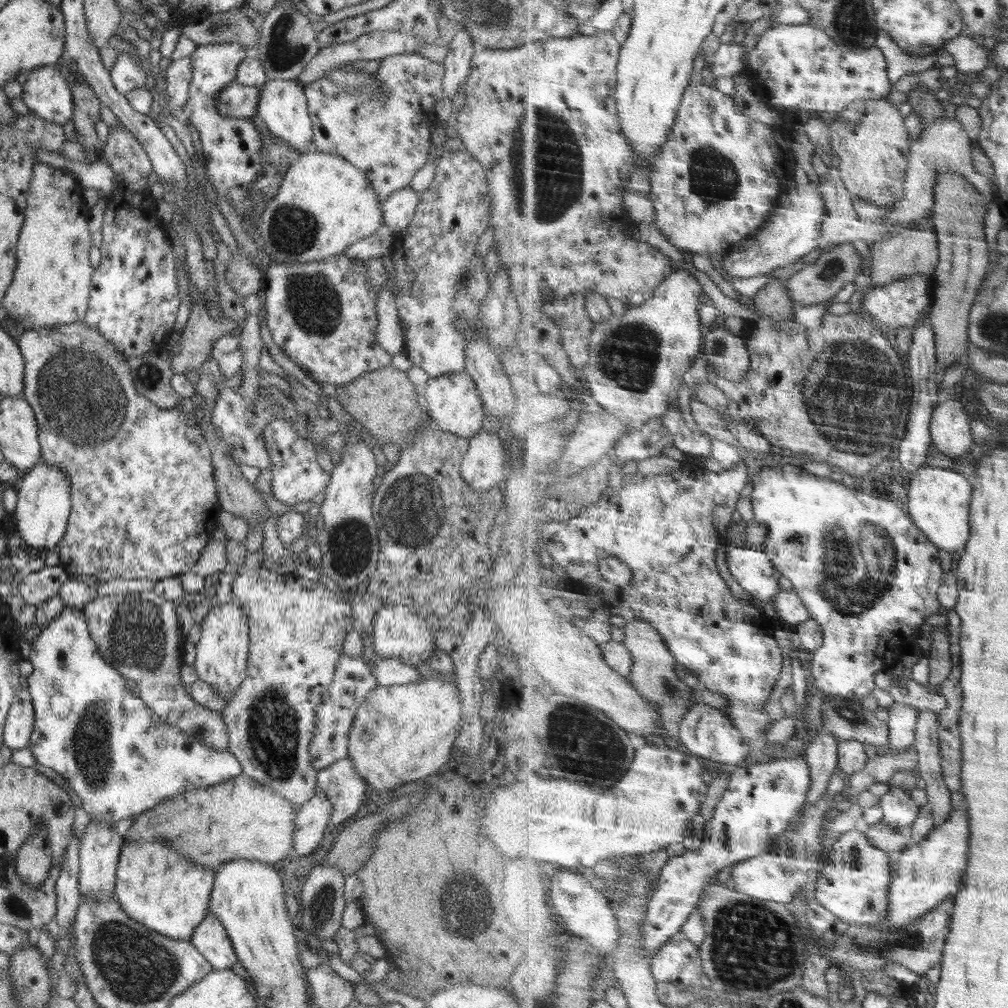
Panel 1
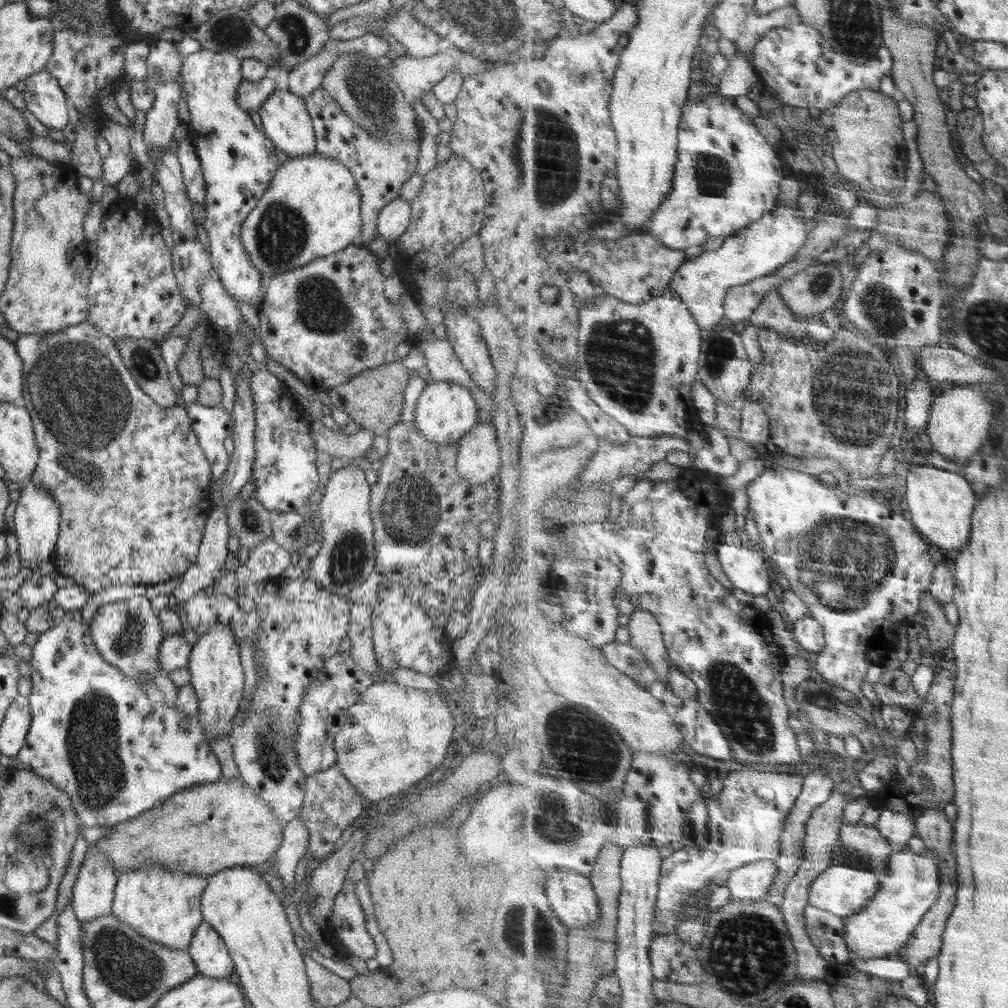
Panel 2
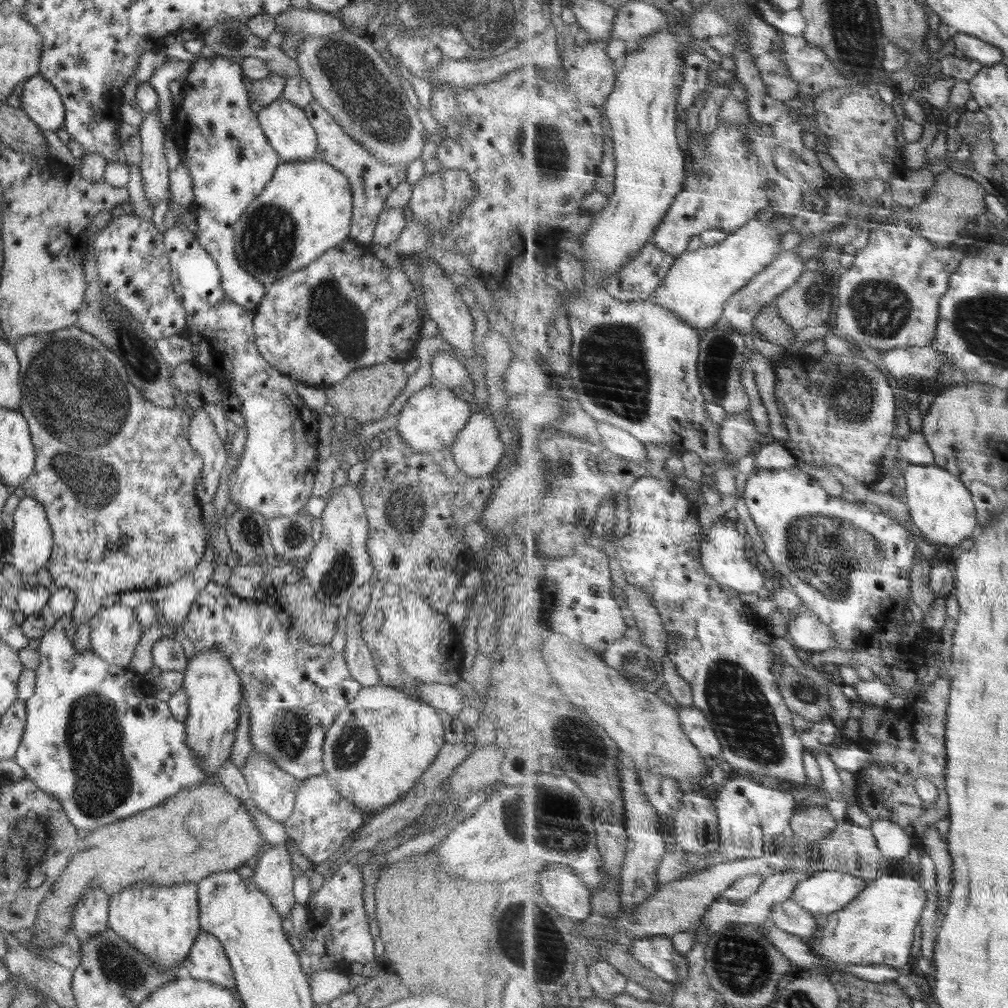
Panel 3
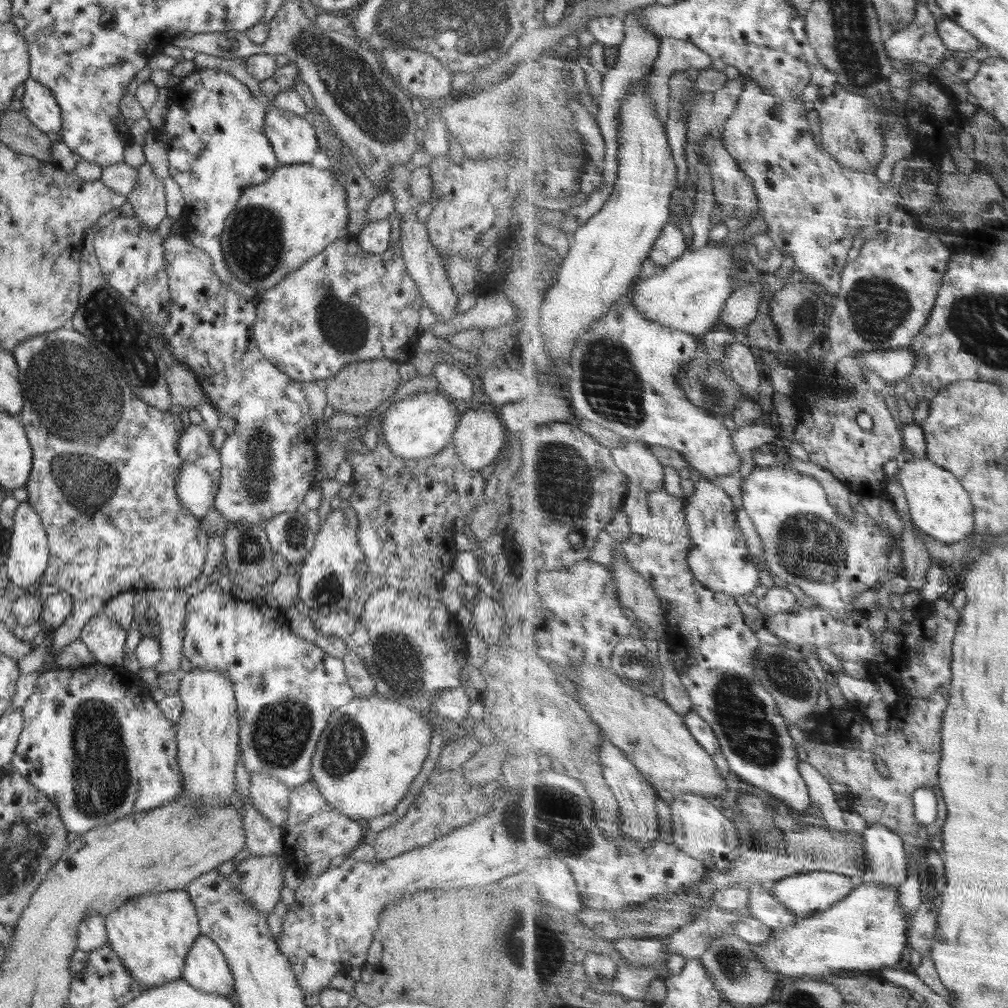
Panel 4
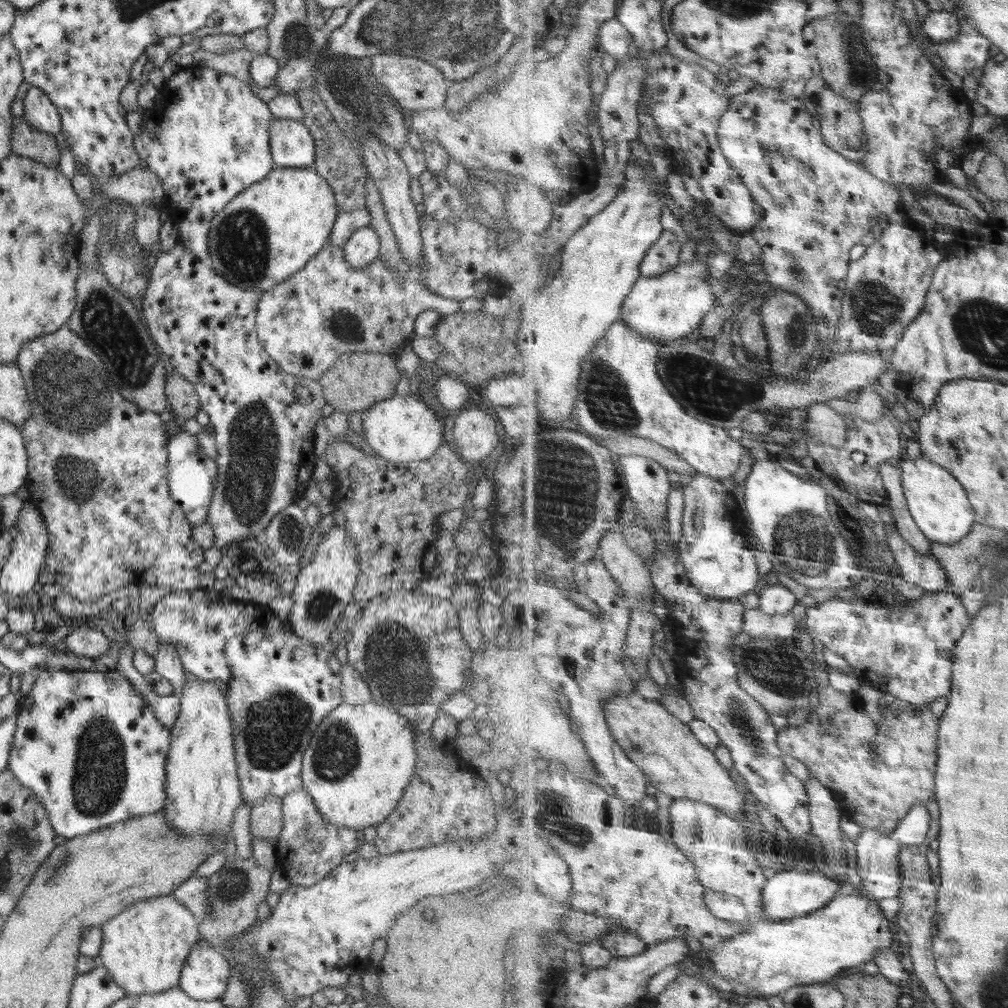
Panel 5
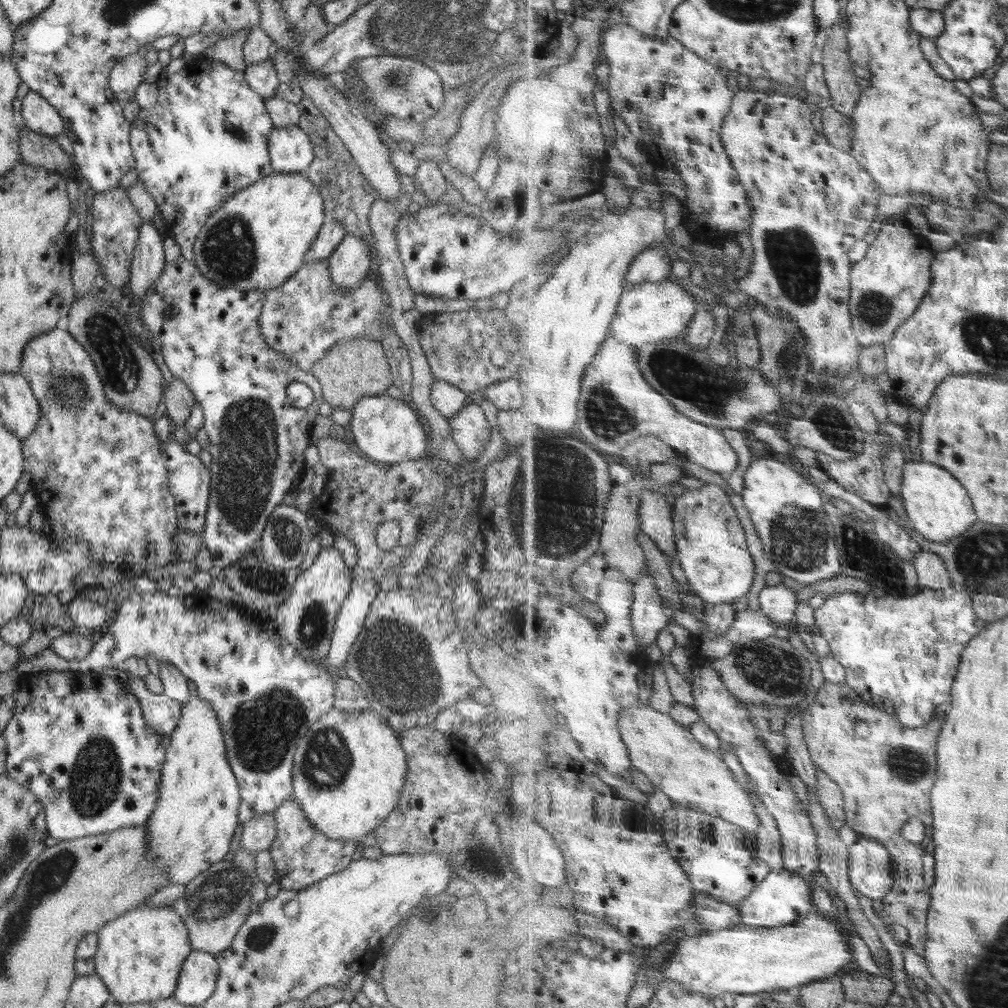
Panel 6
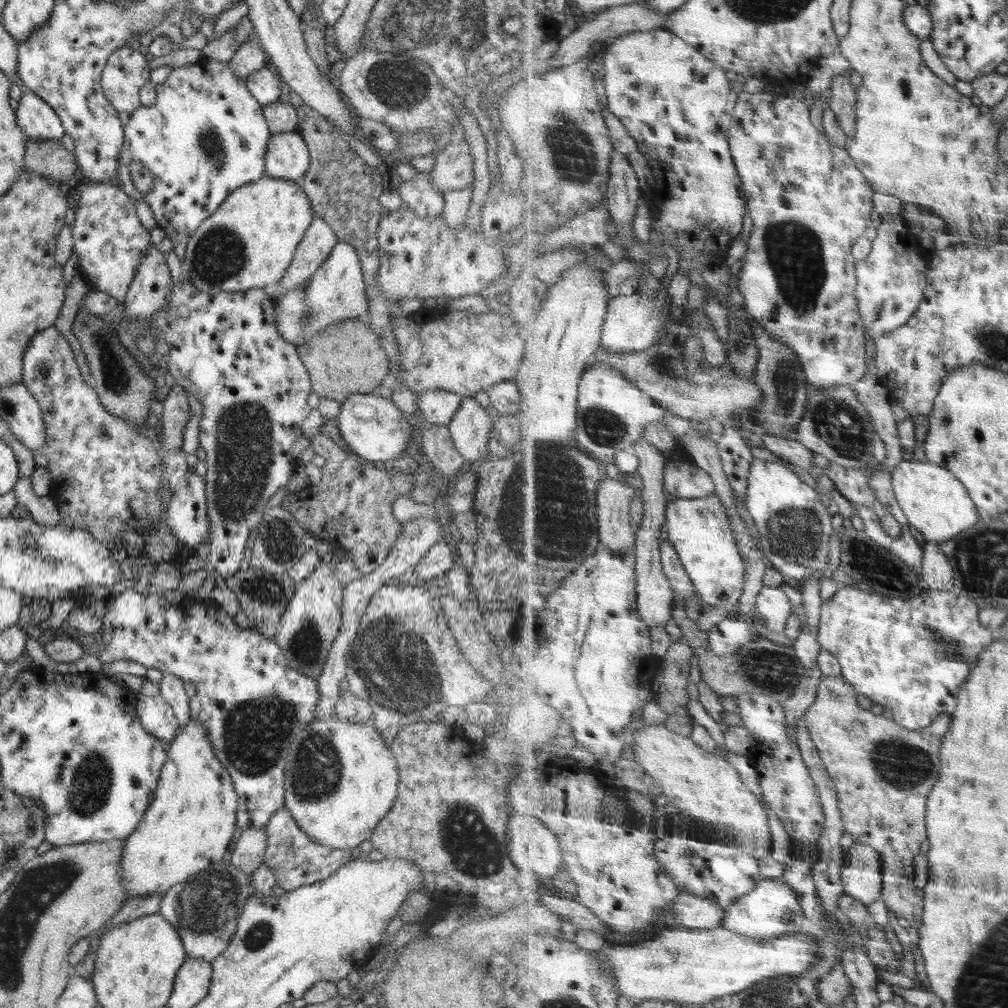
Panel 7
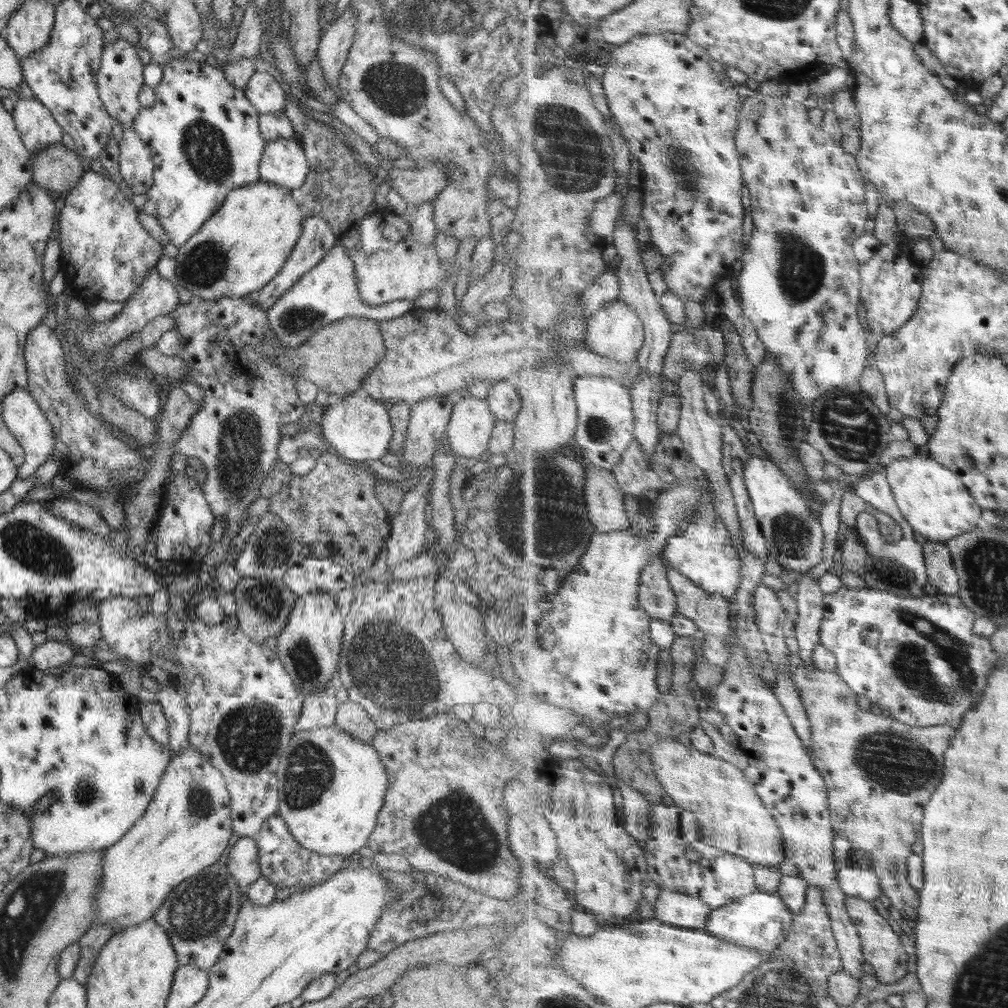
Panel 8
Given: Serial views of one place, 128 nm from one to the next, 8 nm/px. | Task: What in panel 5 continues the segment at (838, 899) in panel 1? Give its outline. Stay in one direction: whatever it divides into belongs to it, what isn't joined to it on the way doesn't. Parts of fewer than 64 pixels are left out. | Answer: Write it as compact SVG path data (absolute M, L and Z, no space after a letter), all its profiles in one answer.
M790 870L772 874L764 890L764 903L766 903L766 917L772 921L791 921L826 908L839 896L838 892L844 888L842 881L818 870L798 871Z

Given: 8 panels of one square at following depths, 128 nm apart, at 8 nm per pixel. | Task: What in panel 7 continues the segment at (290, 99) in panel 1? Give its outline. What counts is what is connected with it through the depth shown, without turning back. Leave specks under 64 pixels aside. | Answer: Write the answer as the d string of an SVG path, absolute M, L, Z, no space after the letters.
M296 130L271 134L266 146L265 174L300 182L309 169L310 153Z

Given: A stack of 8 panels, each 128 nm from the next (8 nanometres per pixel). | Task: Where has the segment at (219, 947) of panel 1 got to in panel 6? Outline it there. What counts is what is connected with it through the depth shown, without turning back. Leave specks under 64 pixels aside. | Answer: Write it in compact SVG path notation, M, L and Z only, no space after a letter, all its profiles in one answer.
M192 949L182 964L173 998L184 1005L201 1005L216 991L218 961L212 953Z

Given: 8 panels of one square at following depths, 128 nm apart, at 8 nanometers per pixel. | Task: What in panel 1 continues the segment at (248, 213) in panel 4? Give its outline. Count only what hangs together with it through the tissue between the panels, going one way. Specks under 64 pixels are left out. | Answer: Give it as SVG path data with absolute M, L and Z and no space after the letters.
M318 150L313 153L300 153L288 166L278 194L265 205L258 232L264 241L265 253L270 254L270 265L322 261L335 258L350 245L376 234L384 223L381 206L378 193L372 187L370 179L341 155Z

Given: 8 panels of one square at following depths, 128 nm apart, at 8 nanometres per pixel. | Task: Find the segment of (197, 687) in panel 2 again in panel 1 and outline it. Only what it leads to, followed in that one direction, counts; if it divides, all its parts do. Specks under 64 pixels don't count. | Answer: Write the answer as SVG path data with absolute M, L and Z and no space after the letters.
M222 603L214 606L200 622L202 631L196 647L194 669L198 679L206 681L224 696L226 704L234 697L234 691L246 678L249 652L249 621L242 612L240 603Z

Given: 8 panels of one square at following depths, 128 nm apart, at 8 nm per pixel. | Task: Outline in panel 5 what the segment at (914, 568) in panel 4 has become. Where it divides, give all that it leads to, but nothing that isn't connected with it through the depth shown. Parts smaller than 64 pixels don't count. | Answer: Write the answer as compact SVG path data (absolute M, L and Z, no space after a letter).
M899 462L895 468L884 467L881 469L882 477L885 478L886 488L890 493L888 504L893 508L897 521L896 528L900 530L903 537L920 554L931 554L934 541L919 528L919 525L915 522L914 515L911 513L906 496L901 464Z

